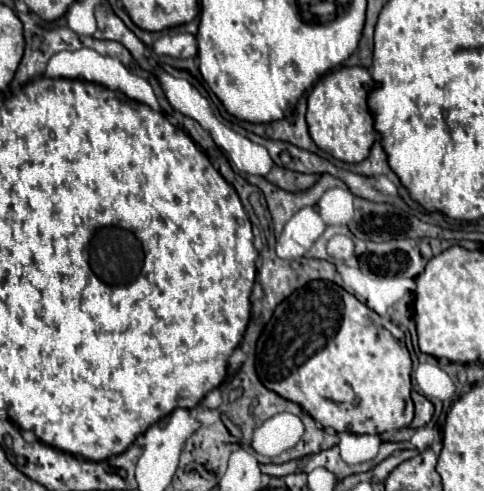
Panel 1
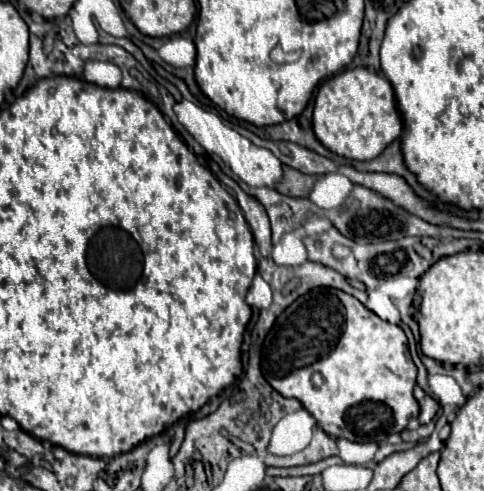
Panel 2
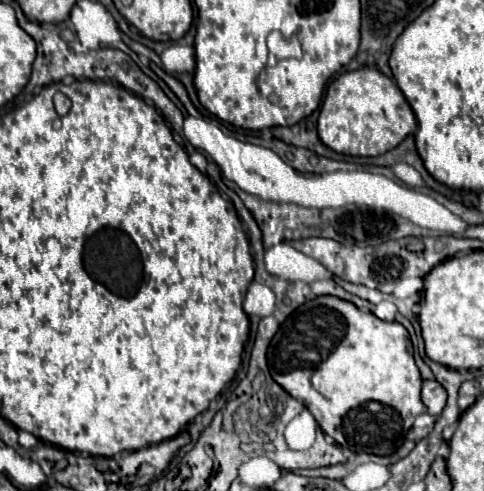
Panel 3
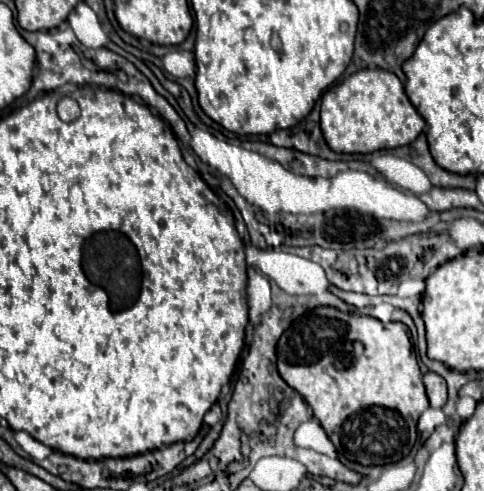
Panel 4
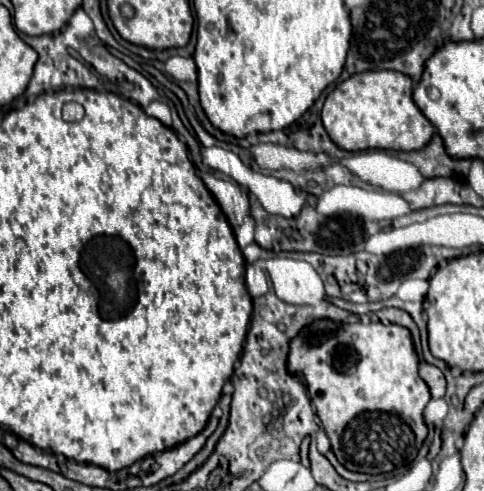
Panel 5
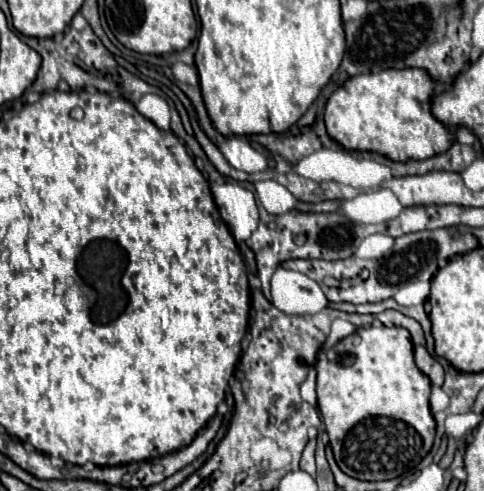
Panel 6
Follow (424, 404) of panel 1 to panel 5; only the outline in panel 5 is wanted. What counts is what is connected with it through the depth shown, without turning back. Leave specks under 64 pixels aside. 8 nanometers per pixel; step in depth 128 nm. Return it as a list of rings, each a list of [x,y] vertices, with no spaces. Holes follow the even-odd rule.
[[[422,362],[420,364],[420,376],[428,384],[432,398],[442,398],[444,396],[444,392],[446,392],[446,378],[444,378],[444,374],[436,366]]]

